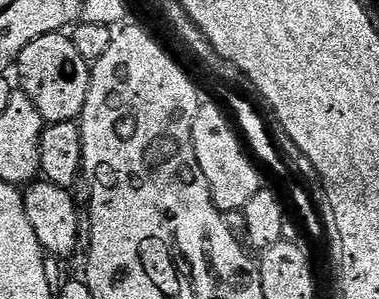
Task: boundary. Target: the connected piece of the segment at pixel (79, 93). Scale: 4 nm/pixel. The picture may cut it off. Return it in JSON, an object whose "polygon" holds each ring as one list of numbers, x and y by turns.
{"polygon":[[65,31,53,32,24,46,16,65,17,83,32,98,47,125,68,123,81,117,84,102,88,102,91,67,91,61,80,58,80,50,76,50,73,39]]}

